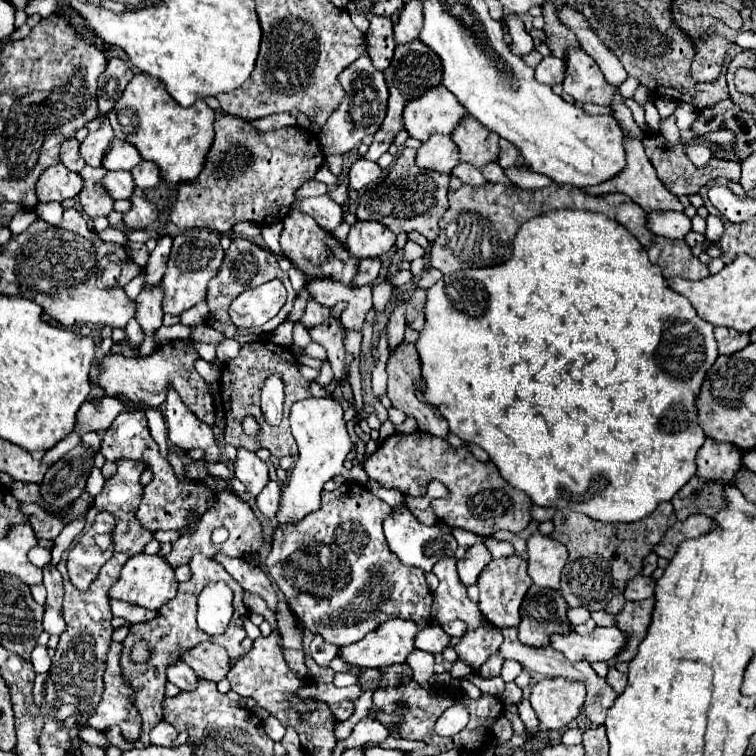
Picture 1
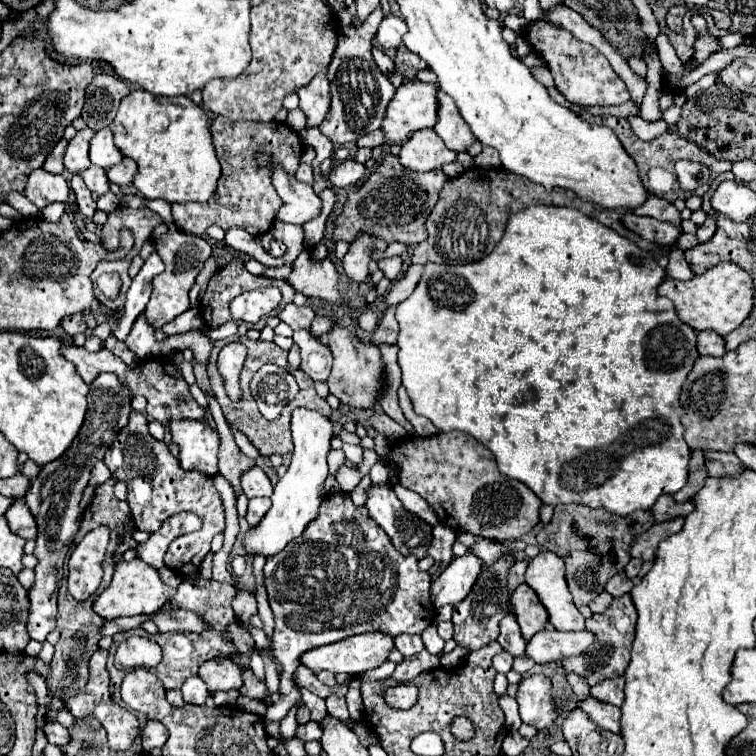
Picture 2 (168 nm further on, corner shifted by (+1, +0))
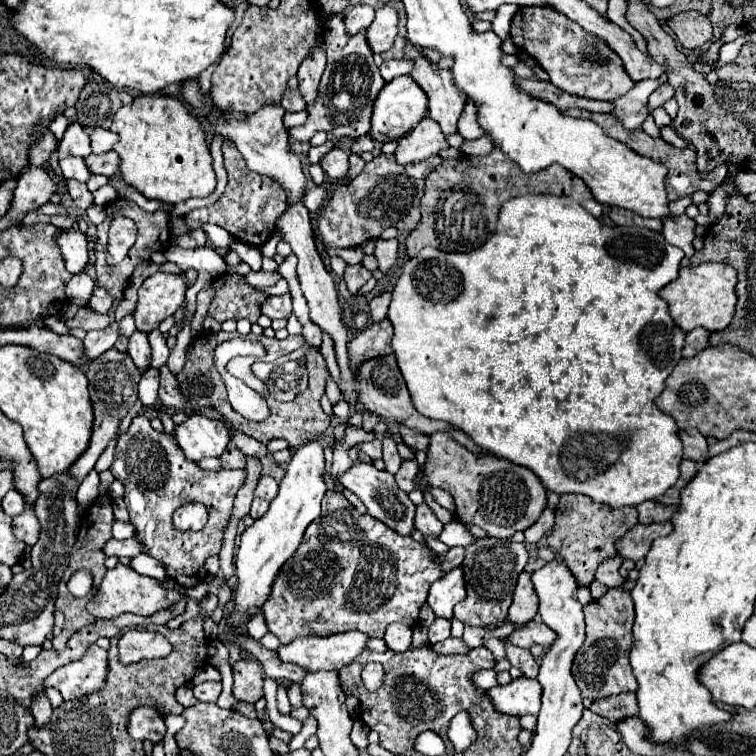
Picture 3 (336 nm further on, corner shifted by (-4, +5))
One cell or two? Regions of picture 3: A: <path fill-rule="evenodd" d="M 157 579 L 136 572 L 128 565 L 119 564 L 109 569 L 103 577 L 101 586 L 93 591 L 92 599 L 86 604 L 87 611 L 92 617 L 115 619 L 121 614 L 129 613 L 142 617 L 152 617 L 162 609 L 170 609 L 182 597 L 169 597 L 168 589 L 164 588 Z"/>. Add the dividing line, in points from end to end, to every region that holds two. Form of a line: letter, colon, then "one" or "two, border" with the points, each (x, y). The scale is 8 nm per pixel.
A: one

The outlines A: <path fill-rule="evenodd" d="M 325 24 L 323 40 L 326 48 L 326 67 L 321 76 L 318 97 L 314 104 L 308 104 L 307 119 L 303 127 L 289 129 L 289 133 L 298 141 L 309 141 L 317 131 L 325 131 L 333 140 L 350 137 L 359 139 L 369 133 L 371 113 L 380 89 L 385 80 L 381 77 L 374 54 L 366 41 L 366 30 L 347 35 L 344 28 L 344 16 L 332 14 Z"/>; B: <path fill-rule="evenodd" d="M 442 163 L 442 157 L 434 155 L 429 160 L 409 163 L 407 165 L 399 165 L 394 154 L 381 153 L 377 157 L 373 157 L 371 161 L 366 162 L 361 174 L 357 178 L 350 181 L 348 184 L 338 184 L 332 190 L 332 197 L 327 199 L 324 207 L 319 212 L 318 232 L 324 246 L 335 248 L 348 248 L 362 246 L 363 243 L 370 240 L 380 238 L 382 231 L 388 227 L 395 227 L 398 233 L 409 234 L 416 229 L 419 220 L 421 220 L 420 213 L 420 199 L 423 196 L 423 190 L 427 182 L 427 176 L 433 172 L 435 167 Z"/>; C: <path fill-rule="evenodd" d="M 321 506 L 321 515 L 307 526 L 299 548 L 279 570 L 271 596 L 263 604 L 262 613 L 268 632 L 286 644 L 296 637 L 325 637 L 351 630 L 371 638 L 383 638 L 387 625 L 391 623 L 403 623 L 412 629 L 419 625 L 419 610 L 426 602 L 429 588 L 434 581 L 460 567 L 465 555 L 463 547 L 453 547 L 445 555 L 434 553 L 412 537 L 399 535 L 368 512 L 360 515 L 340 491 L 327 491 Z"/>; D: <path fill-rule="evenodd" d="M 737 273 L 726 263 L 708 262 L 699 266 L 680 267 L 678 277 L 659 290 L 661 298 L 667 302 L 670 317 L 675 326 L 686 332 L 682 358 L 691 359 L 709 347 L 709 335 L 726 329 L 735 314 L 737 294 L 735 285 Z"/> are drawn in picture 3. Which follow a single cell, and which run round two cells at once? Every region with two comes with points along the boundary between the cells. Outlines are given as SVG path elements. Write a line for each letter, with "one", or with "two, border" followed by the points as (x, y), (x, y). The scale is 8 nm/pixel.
A: one
B: one
C: one
D: two, border (686, 332), (699, 326), (710, 332)

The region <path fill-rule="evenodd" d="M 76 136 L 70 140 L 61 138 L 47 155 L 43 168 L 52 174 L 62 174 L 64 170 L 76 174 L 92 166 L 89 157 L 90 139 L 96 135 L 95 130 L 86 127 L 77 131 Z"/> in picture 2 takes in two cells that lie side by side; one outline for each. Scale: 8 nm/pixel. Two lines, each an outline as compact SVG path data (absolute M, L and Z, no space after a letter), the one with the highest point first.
M86 127L84 130L77 131L75 135L68 142L66 152L63 154L63 165L68 172L74 175L92 166L89 157L89 143L90 139L96 135L96 131Z
M64 138L59 140L58 144L56 144L50 154L47 155L43 168L52 174L62 174L62 172L66 170L63 165L63 154L66 152L68 142L69 141L64 140Z

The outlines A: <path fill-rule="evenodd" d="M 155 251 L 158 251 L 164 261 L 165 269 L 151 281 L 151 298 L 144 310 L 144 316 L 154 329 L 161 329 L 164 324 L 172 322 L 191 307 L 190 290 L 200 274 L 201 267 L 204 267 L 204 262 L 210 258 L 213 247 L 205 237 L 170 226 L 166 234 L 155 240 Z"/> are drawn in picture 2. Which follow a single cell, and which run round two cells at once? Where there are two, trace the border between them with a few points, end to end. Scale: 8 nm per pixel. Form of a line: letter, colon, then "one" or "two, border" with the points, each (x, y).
A: one

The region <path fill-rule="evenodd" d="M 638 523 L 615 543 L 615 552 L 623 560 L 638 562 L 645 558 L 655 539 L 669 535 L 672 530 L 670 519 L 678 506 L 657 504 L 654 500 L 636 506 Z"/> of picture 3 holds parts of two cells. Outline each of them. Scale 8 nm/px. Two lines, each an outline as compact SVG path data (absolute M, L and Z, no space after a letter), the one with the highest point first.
M654 500L644 501L636 506L638 523L661 523L670 521L673 514L678 511L678 506L665 506L657 504Z
M670 521L661 523L636 523L622 539L615 543L615 552L623 560L638 562L645 558L655 539L669 535L672 530Z

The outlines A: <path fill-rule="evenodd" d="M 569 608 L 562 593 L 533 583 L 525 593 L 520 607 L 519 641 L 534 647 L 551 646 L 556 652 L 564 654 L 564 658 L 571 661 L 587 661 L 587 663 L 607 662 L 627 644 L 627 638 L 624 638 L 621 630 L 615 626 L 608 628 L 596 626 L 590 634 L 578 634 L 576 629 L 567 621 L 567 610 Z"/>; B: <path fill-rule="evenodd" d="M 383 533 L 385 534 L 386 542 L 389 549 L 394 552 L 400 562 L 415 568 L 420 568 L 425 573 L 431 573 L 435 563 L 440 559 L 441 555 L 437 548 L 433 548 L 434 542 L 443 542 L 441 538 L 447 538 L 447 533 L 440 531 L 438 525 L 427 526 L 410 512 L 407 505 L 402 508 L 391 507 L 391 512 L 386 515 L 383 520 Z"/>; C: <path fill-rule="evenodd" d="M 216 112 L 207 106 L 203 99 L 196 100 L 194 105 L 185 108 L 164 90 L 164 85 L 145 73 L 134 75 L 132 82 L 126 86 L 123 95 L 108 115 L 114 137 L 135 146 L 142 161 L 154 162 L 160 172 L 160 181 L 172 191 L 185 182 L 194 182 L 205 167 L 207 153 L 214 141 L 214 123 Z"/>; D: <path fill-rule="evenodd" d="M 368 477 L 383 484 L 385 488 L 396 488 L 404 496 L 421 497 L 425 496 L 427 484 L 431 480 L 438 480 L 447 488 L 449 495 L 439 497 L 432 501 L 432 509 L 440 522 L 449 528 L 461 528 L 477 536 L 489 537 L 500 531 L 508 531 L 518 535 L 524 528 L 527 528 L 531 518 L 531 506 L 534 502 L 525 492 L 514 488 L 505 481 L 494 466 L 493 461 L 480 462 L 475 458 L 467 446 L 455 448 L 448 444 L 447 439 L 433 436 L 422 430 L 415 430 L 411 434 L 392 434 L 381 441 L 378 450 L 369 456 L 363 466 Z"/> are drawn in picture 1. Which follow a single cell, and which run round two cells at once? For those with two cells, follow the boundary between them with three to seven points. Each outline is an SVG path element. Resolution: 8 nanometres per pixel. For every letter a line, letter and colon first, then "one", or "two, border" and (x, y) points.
A: two, border (572, 628), (564, 633), (553, 633), (549, 637), (549, 645)
B: one
C: one
D: one

